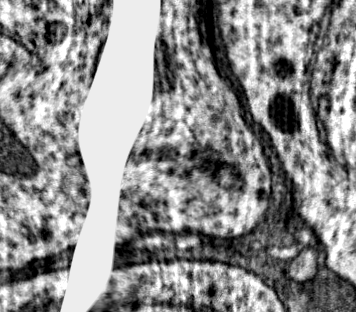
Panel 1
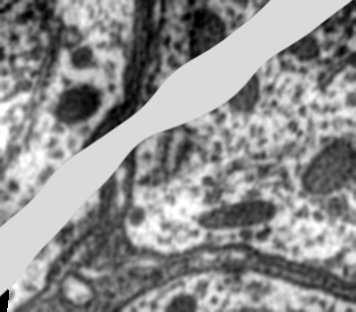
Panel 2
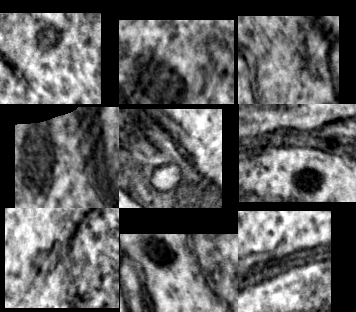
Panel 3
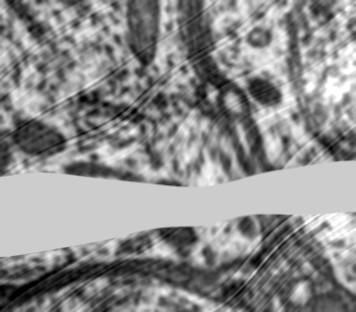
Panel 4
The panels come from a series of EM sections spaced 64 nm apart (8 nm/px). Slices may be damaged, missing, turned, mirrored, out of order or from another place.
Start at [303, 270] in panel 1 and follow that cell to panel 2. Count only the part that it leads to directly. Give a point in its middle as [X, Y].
[75, 292]

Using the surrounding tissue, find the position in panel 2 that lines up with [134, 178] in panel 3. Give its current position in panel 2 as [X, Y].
[110, 293]

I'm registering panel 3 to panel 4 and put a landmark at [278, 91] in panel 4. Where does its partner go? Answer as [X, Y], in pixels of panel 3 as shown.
[177, 251]

